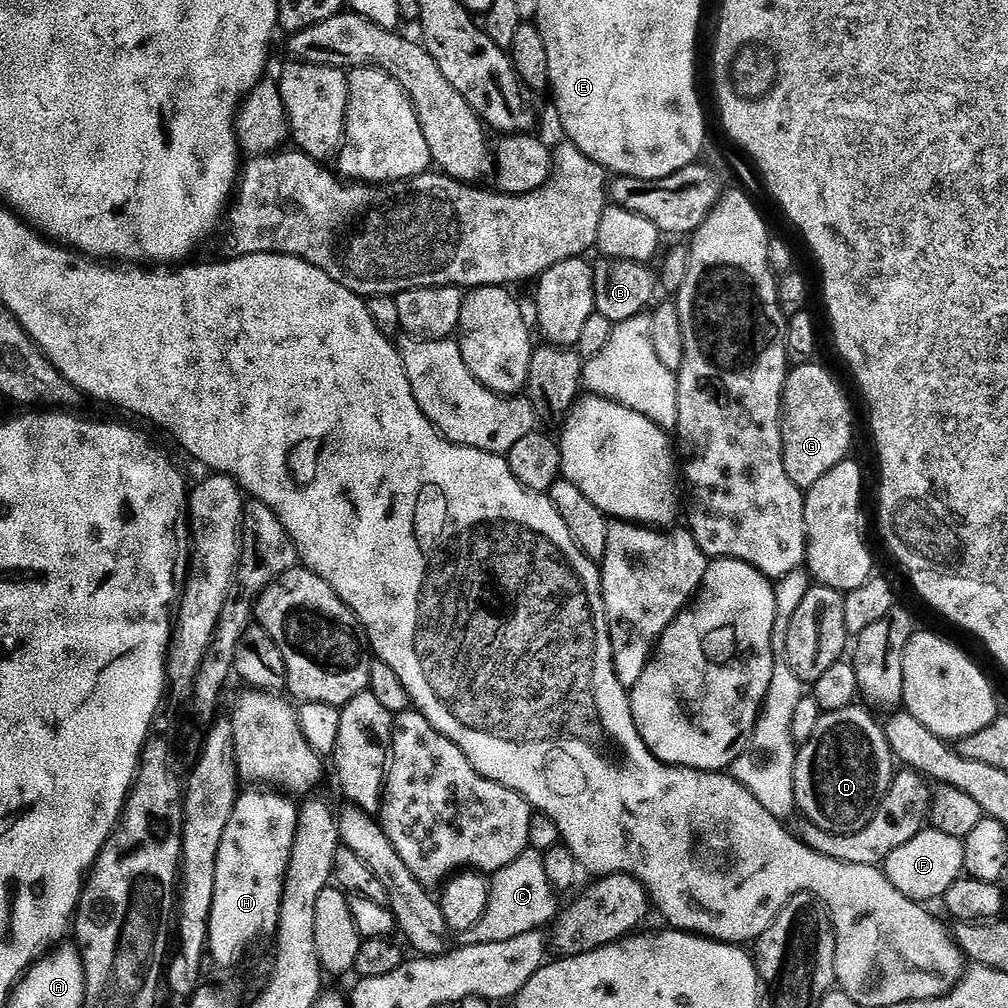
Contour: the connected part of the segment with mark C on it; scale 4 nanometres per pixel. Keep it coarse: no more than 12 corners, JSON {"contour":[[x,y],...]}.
{"contour":[[543,855],[490,880],[488,911],[463,943],[506,942],[551,925],[558,893]]}

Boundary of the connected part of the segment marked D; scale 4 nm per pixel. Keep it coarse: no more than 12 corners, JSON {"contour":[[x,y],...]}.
{"contour":[[867,707],[821,715],[796,757],[807,823],[858,834],[894,779]]}

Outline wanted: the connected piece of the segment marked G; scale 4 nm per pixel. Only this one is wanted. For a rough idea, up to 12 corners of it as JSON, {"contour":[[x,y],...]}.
{"contour":[[820,362],[784,383],[790,482],[807,490],[849,459],[852,412]]}

